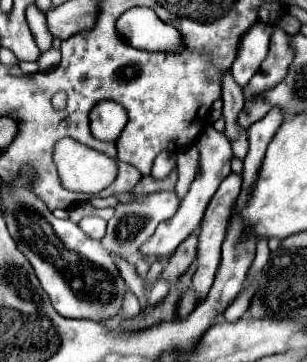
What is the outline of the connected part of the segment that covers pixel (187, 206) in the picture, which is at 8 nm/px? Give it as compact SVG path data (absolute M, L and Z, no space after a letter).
M202 130L198 140L196 140L196 146L200 150L200 166L202 166L202 172L196 176L196 180L192 182L190 186L190 192L186 194L186 198L182 200L178 212L174 218L162 222L154 236L150 236L150 240L146 244L142 244L140 248L140 254L146 256L146 258L156 258L156 260L162 260L162 258L168 258L174 254L174 250L178 248L178 244L182 244L186 240L186 236L194 234L200 226L200 220L204 216L204 210L208 206L208 202L212 200L214 192L218 190L220 182L232 172L230 170L230 158L232 158L232 148L230 148L230 142L228 138L222 134L222 132L216 132L216 130Z

